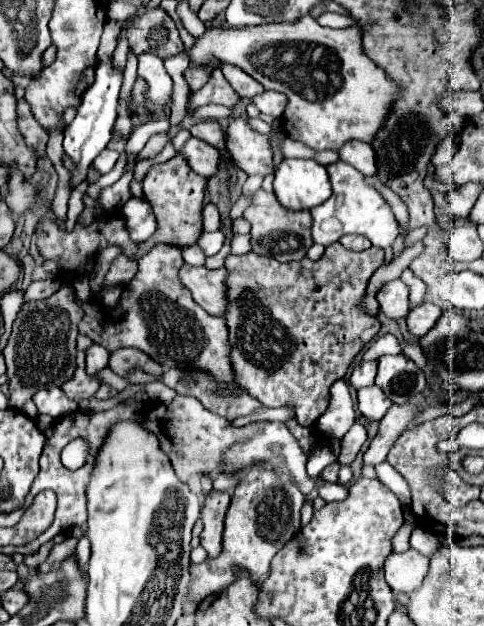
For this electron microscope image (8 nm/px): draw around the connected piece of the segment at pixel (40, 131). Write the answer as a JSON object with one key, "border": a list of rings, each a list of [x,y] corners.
{"border":[[[23,99],[17,103],[17,115],[19,115],[19,129],[25,137],[25,143],[37,151],[37,157],[43,157],[47,145],[47,131],[33,119],[29,105]]]}

